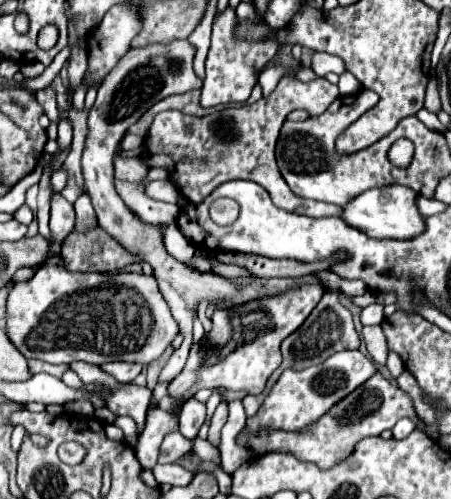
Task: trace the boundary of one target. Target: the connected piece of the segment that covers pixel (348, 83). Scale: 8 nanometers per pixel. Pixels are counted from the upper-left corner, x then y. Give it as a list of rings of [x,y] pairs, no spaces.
[[[349,72],[339,76],[339,90],[341,94],[357,94],[361,90],[361,82],[357,82],[357,78]]]

